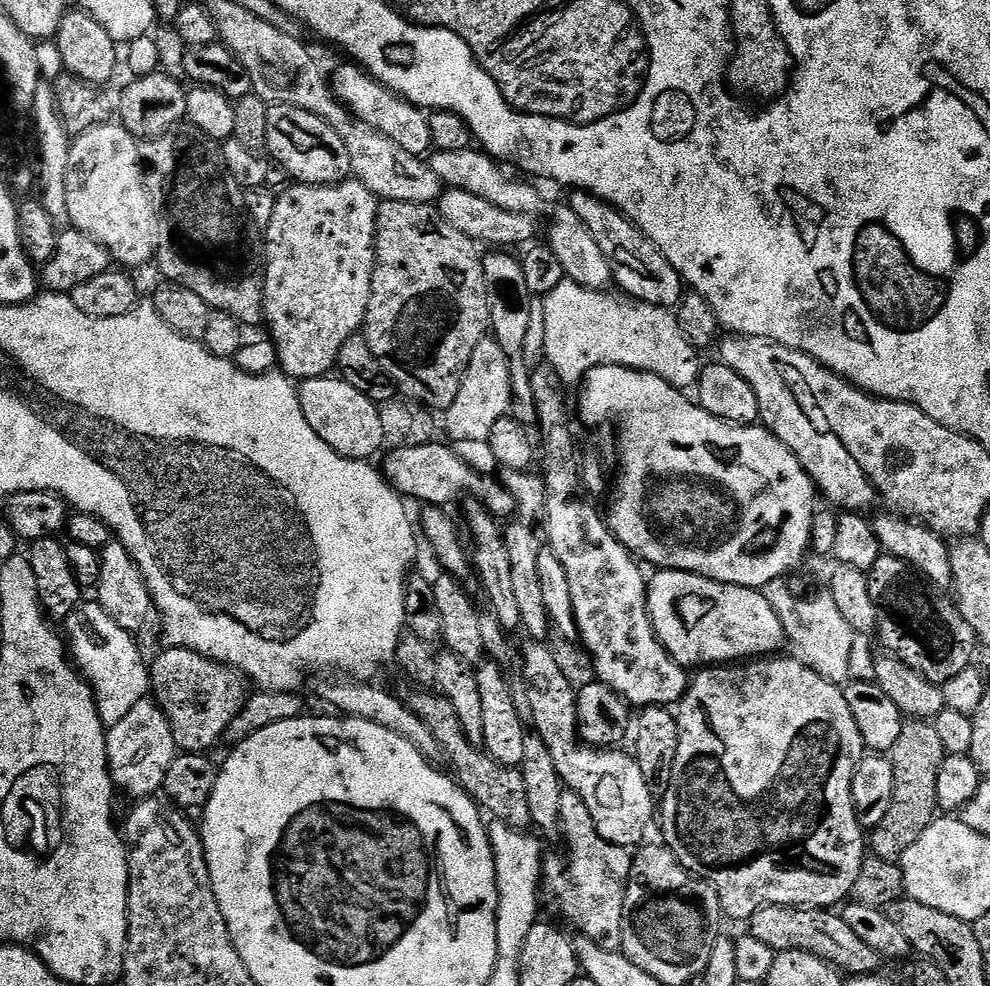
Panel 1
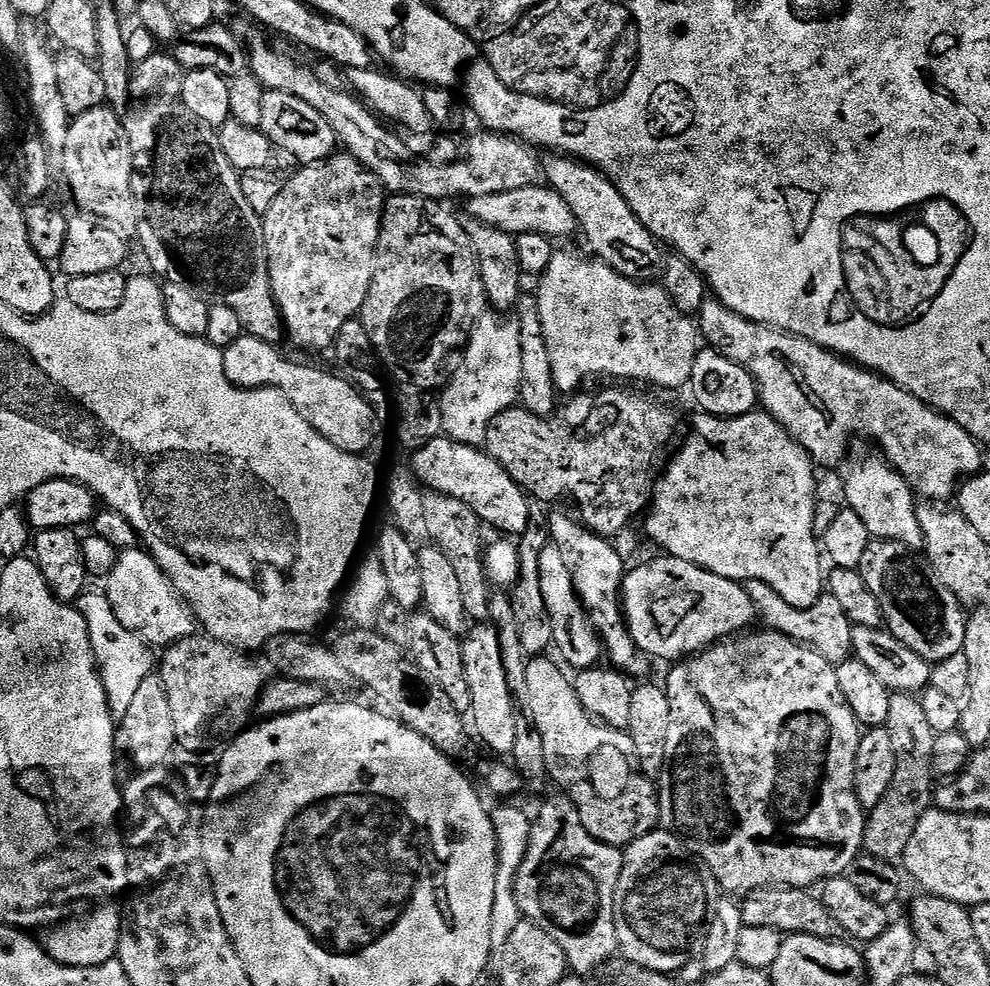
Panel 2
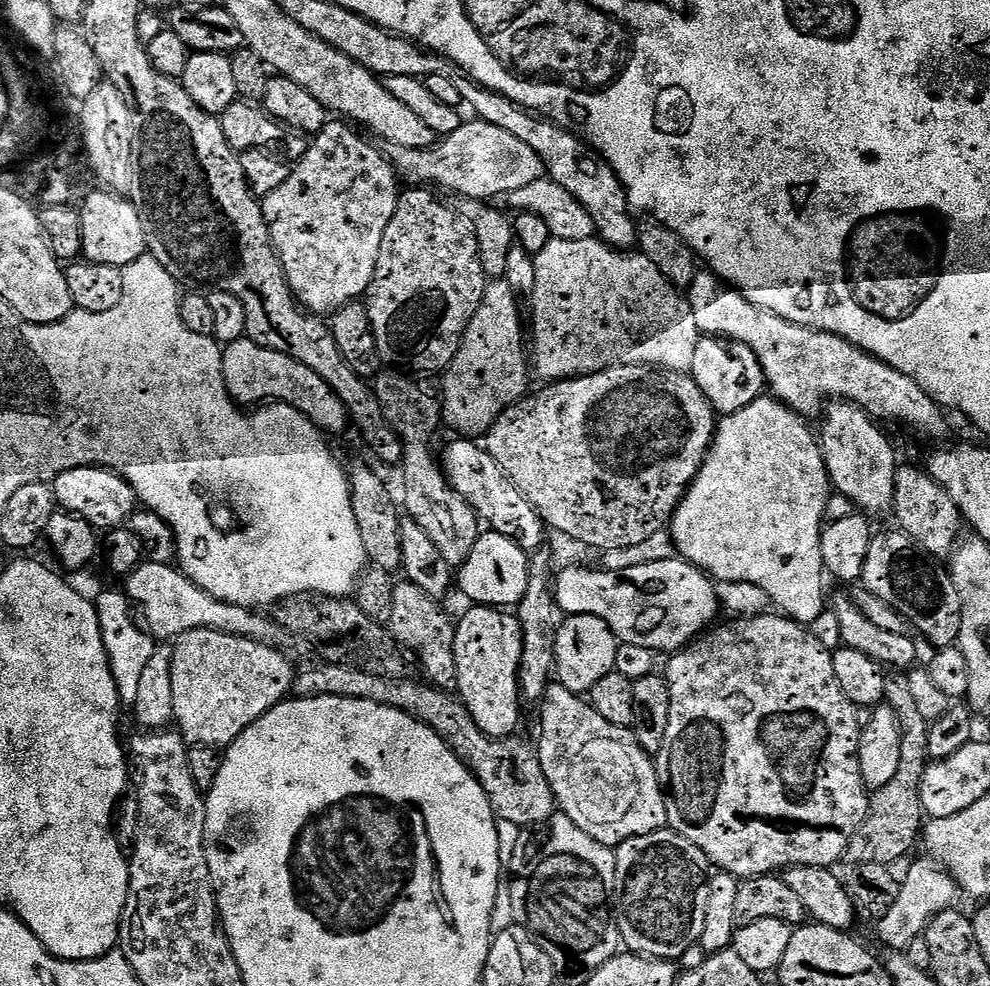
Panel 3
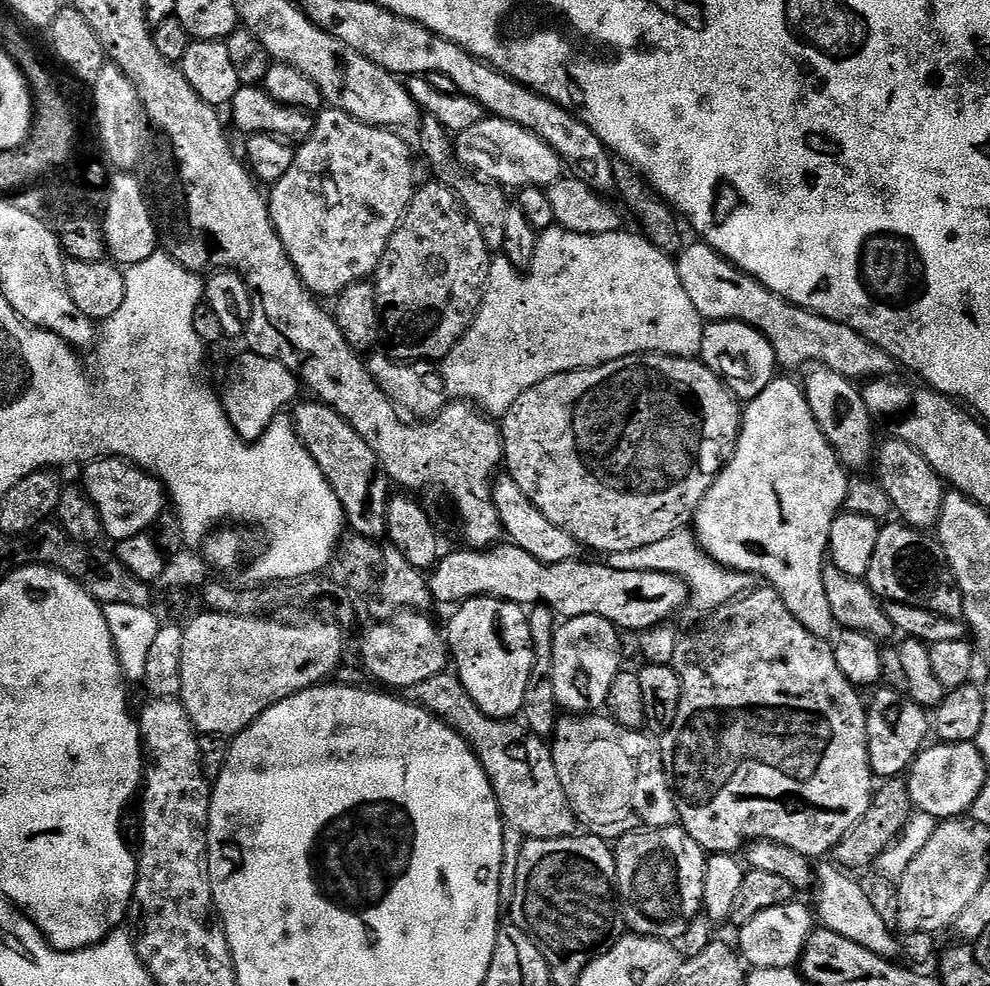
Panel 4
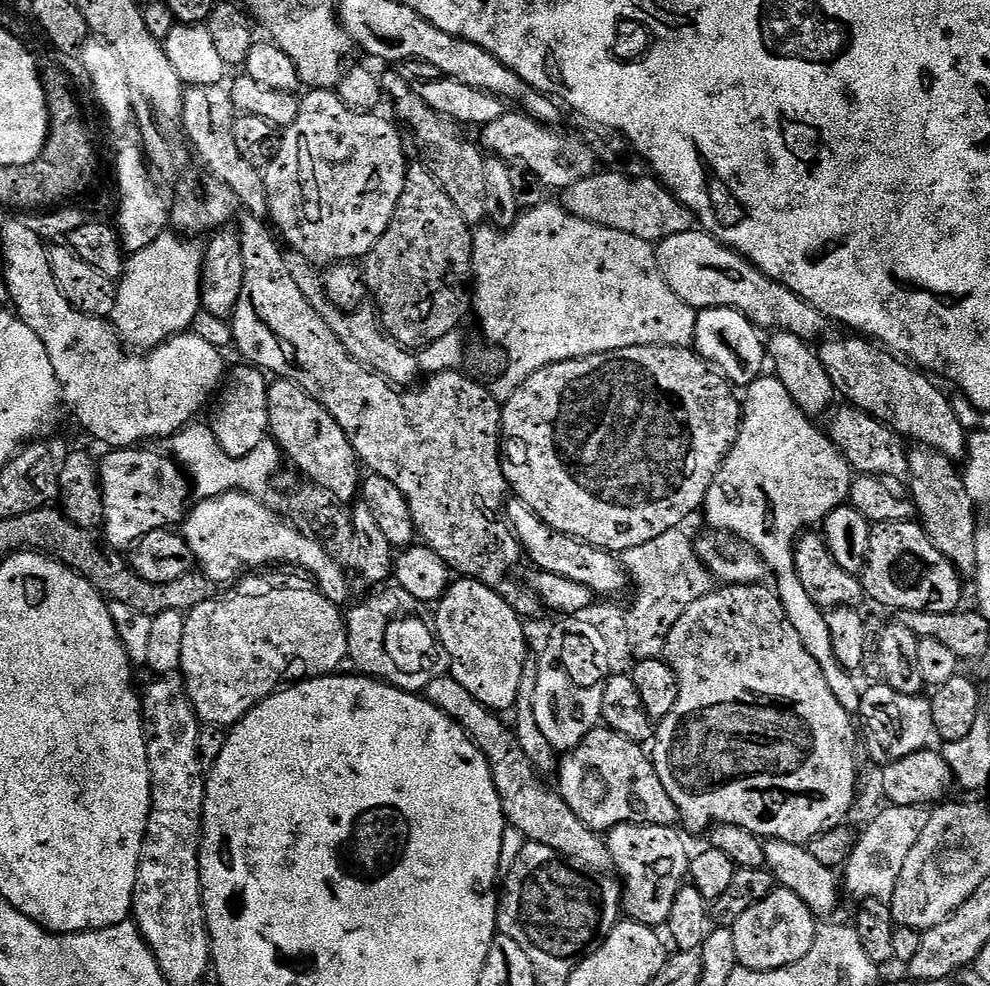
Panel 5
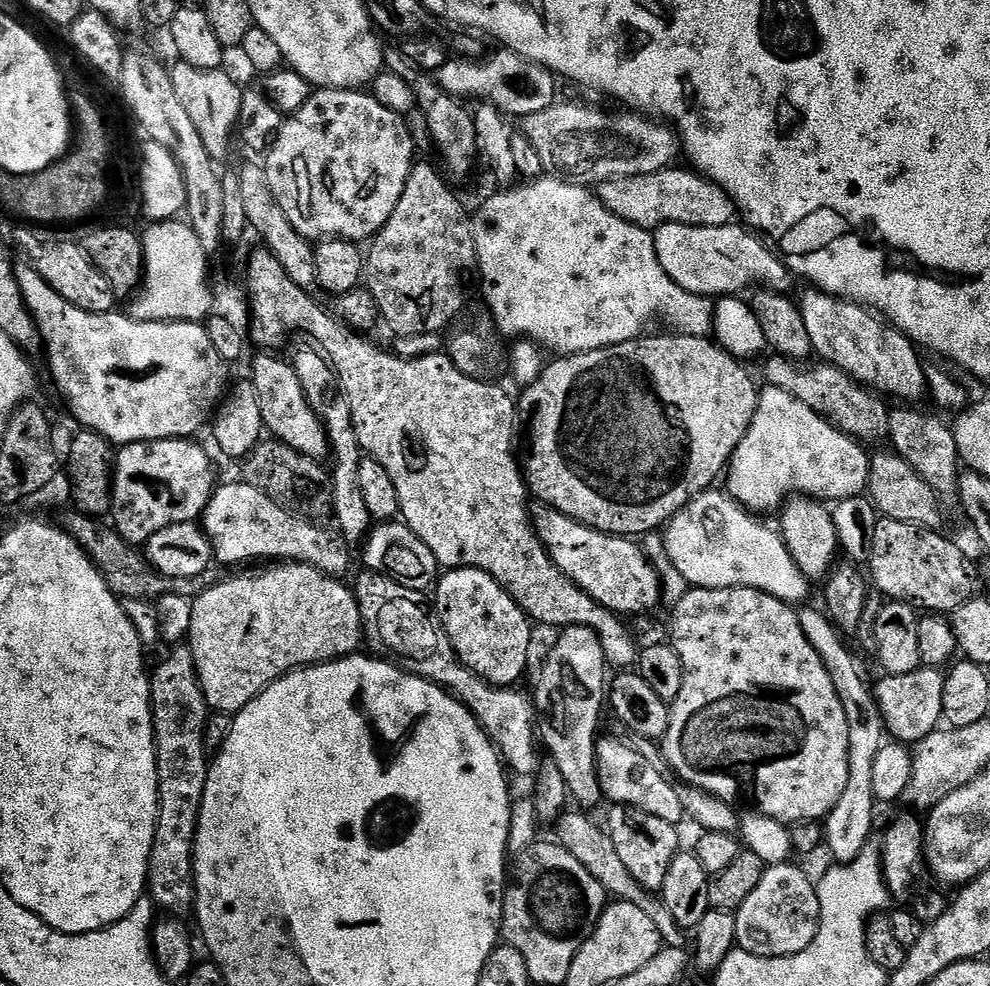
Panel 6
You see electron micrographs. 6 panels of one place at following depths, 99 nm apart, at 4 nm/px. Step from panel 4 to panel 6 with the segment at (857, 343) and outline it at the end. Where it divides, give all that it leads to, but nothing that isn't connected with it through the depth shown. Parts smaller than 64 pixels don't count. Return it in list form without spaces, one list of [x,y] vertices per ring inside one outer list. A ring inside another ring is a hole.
[[[733,222],[717,228],[695,228],[681,224],[663,224],[654,232],[656,253],[658,262],[662,262],[662,270],[666,270],[666,274],[670,274],[670,278],[674,278],[678,286],[682,286],[687,292],[694,293],[695,296],[723,298],[740,294],[743,288],[748,288],[751,284],[760,284],[756,286],[763,286],[769,292],[791,293],[794,277],[785,266],[783,259],[755,231],[744,226],[739,228],[738,225],[739,223]]]

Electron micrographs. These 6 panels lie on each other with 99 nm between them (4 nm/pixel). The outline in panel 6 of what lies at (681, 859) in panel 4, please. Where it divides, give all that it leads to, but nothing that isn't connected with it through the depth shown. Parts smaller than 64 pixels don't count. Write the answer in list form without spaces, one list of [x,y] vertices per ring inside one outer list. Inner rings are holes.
[[[616,806],[608,816],[606,831],[614,842],[614,850],[618,850],[618,858],[630,870],[630,878],[638,882],[645,891],[656,894],[664,887],[666,870],[670,870],[670,862],[681,851],[680,836],[677,825],[662,822],[662,818],[654,818],[654,814],[646,814],[637,808]]]

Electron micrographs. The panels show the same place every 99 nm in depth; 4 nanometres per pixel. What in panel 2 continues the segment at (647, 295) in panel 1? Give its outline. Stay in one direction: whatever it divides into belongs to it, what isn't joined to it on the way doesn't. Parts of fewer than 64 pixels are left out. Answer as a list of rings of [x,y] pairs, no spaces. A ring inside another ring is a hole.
[[[548,154],[545,157],[542,160],[543,179],[546,181],[547,187],[555,190],[562,198],[562,202],[566,202],[566,206],[570,206],[570,210],[574,210],[574,218],[579,231],[582,236],[584,232],[589,246],[592,247],[591,255],[595,259],[601,260],[606,266],[610,266],[618,274],[631,280],[637,282],[659,281],[664,274],[666,256],[660,253],[662,248],[656,237],[650,234],[650,230],[646,230],[646,226],[642,226],[642,222],[638,222],[634,210],[630,210],[626,198],[622,198],[620,191],[598,169],[583,161],[563,154]]]

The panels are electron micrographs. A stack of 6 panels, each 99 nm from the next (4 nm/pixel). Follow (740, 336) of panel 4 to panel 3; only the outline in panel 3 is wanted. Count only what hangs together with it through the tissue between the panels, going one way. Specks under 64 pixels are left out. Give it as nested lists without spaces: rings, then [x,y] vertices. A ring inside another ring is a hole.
[[[719,338],[700,339],[698,350],[694,350],[694,366],[690,374],[698,382],[698,386],[721,417],[733,416],[735,412],[741,412],[753,404],[755,400],[760,399],[766,392],[764,370],[758,362],[754,350],[750,350],[744,344],[734,344]]]

